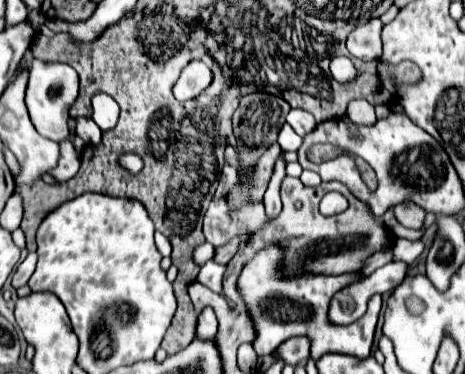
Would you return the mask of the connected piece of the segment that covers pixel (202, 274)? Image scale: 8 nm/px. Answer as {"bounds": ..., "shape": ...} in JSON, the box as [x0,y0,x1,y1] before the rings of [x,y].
{"bounds":[197,261,225,293],"shape":[[[207,261],[201,267],[201,271],[197,275],[197,281],[203,283],[205,287],[209,287],[215,293],[223,293],[223,283],[221,283],[223,275],[225,275],[225,265],[219,265],[215,261]]]}

